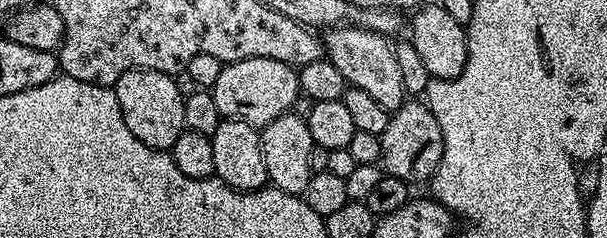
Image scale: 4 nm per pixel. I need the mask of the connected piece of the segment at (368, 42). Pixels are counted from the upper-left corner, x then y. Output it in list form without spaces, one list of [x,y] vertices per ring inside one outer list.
[[[357,25],[333,26],[324,35],[324,55],[336,65],[336,69],[340,69],[349,86],[364,89],[364,93],[380,101],[382,107],[391,106],[390,91],[405,92],[395,44],[385,35]]]

